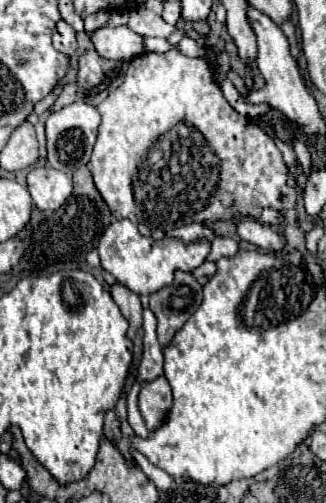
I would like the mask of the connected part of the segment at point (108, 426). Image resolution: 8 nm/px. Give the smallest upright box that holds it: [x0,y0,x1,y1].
[104,412,120,442]

